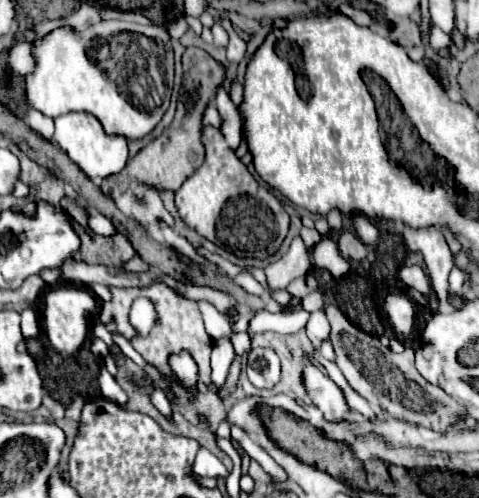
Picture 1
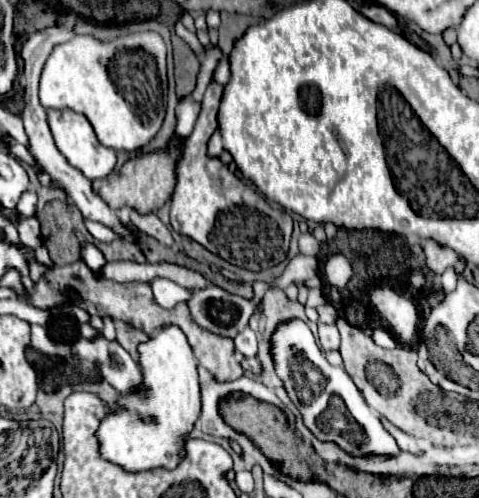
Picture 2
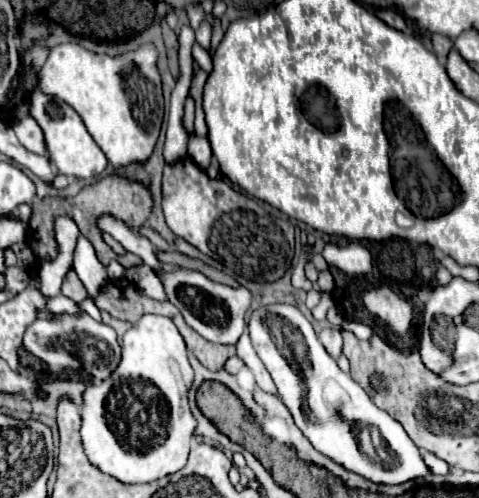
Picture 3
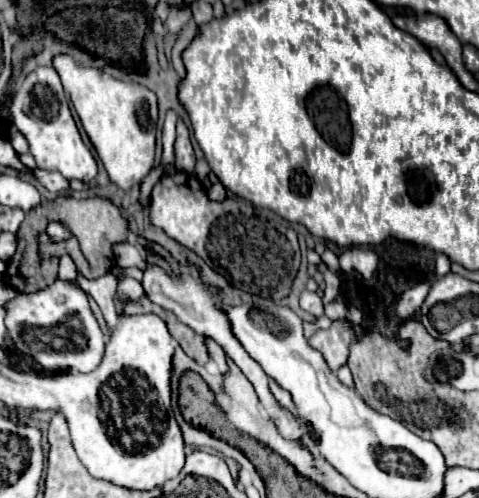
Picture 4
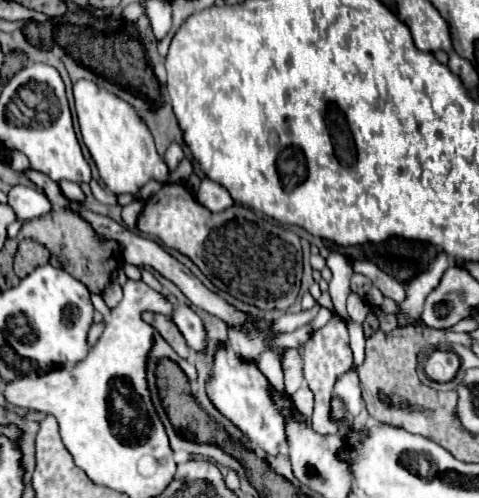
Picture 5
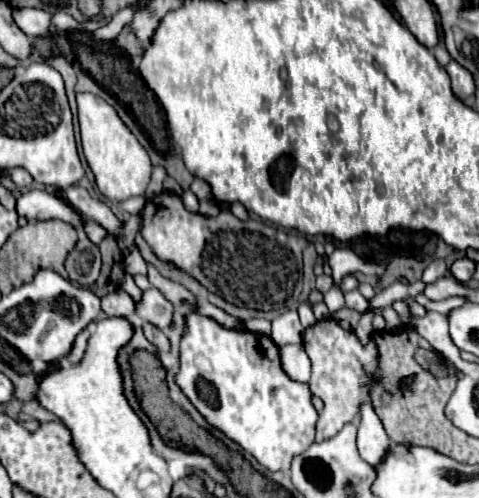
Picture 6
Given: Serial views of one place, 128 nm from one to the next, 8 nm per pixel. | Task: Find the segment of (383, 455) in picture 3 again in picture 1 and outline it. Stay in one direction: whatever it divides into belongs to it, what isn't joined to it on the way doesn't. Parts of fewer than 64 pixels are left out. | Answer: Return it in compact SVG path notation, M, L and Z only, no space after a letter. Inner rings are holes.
M308 364L304 370L304 380L310 390L312 402L322 410L326 420L342 422L342 420L352 418L352 414L342 398L340 388L330 378L326 378L318 368Z

